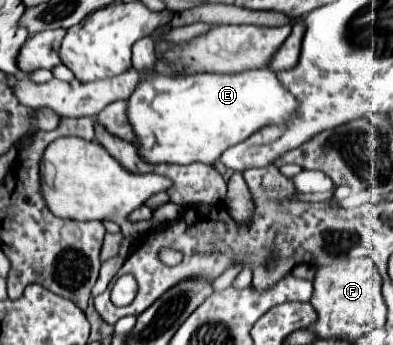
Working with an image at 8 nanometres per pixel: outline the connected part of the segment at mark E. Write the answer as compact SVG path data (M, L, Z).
M252 70L240 74L194 74L166 78L160 74L146 76L136 92L128 98L128 122L138 138L138 156L144 162L160 164L214 164L220 154L248 138L256 128L284 122L296 110L296 98L280 84L272 70Z

